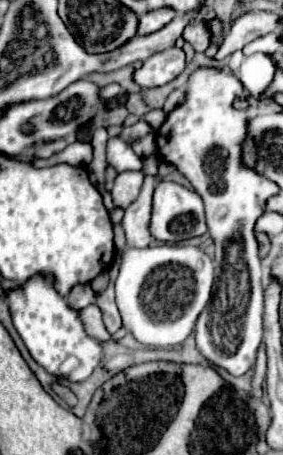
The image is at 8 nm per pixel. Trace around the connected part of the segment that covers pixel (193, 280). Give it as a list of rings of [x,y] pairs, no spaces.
[[[158,245],[126,249],[116,279],[116,305],[124,327],[146,347],[180,345],[212,297],[214,261],[192,245]]]

